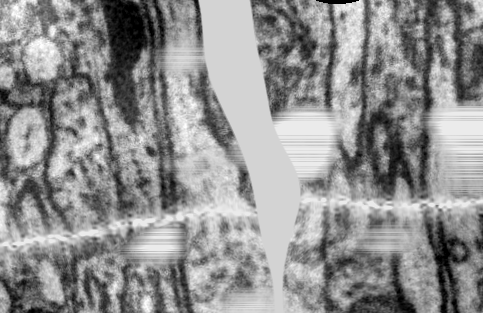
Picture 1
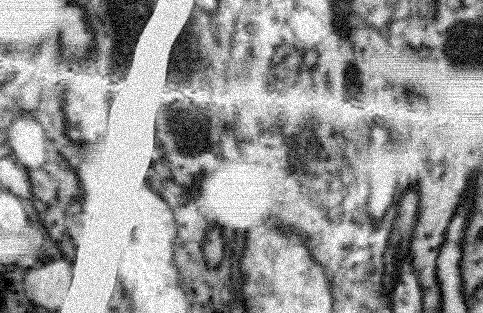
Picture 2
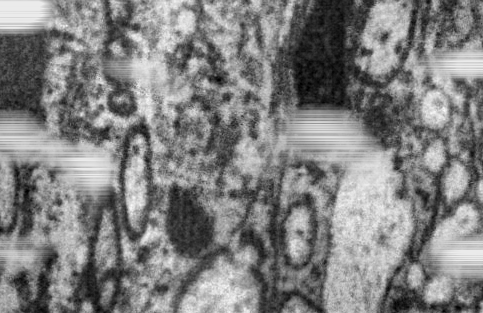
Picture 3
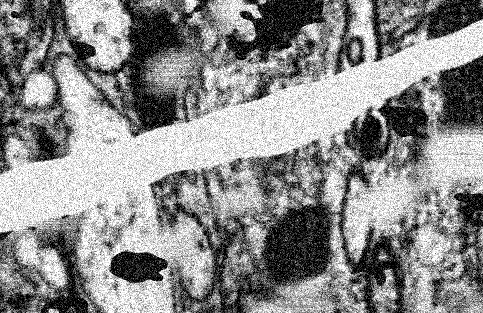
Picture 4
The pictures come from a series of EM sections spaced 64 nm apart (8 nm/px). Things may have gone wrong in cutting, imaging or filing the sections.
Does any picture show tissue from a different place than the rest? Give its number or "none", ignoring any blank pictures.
none

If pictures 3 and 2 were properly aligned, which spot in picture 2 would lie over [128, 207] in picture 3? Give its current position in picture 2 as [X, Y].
[385, 215]

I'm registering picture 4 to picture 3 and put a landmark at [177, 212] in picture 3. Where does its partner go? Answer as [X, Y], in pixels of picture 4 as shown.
[312, 233]

